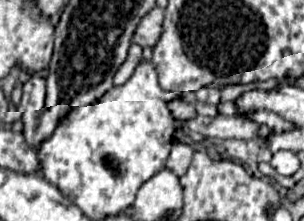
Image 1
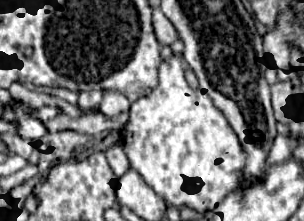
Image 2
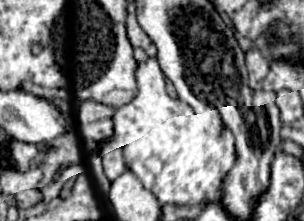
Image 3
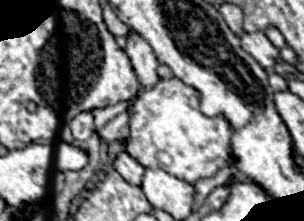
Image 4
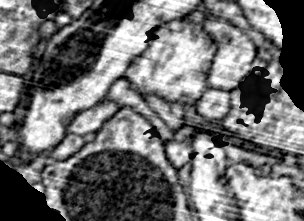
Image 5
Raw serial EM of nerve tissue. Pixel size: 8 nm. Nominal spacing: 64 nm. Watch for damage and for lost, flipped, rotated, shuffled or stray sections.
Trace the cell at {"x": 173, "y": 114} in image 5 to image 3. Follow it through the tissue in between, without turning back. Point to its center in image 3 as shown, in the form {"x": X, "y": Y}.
{"x": 99, "y": 131}

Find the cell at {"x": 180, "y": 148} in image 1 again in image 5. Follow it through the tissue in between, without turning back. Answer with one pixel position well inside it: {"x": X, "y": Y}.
{"x": 214, "y": 104}

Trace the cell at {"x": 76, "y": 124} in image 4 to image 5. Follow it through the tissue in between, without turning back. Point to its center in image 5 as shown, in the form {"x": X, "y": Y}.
{"x": 178, "y": 153}

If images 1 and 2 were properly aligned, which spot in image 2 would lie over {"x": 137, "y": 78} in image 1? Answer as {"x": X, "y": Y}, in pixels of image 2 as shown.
{"x": 176, "y": 79}

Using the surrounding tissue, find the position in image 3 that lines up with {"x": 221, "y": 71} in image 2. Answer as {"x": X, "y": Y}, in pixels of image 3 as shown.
{"x": 199, "y": 78}

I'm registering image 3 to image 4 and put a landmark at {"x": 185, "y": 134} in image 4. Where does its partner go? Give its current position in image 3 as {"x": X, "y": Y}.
{"x": 188, "y": 151}

